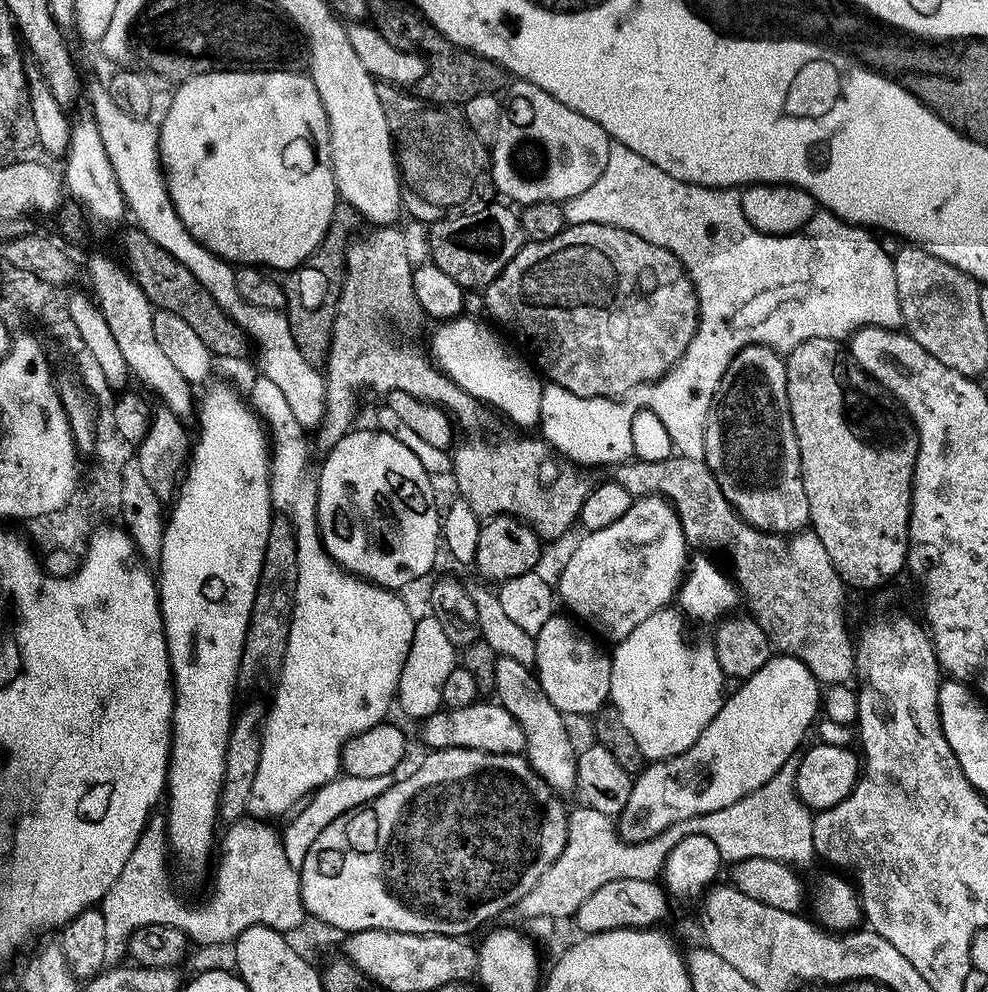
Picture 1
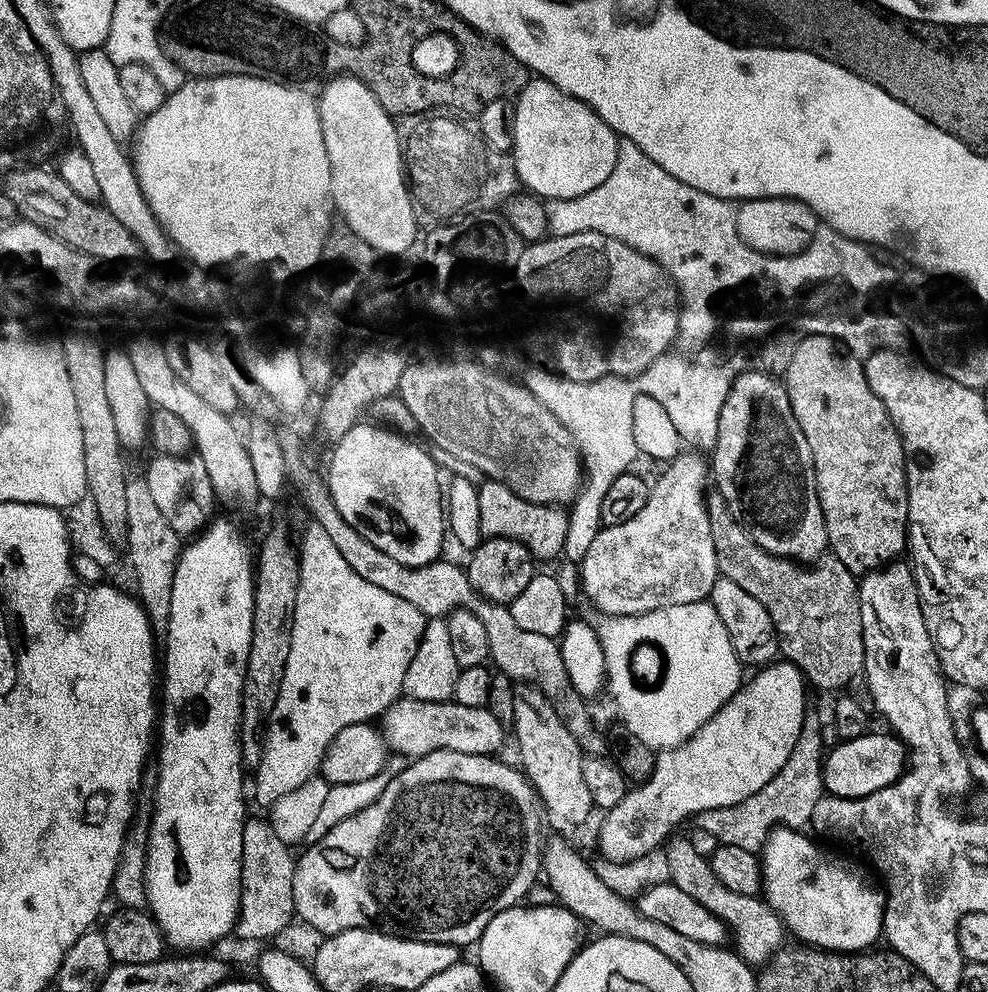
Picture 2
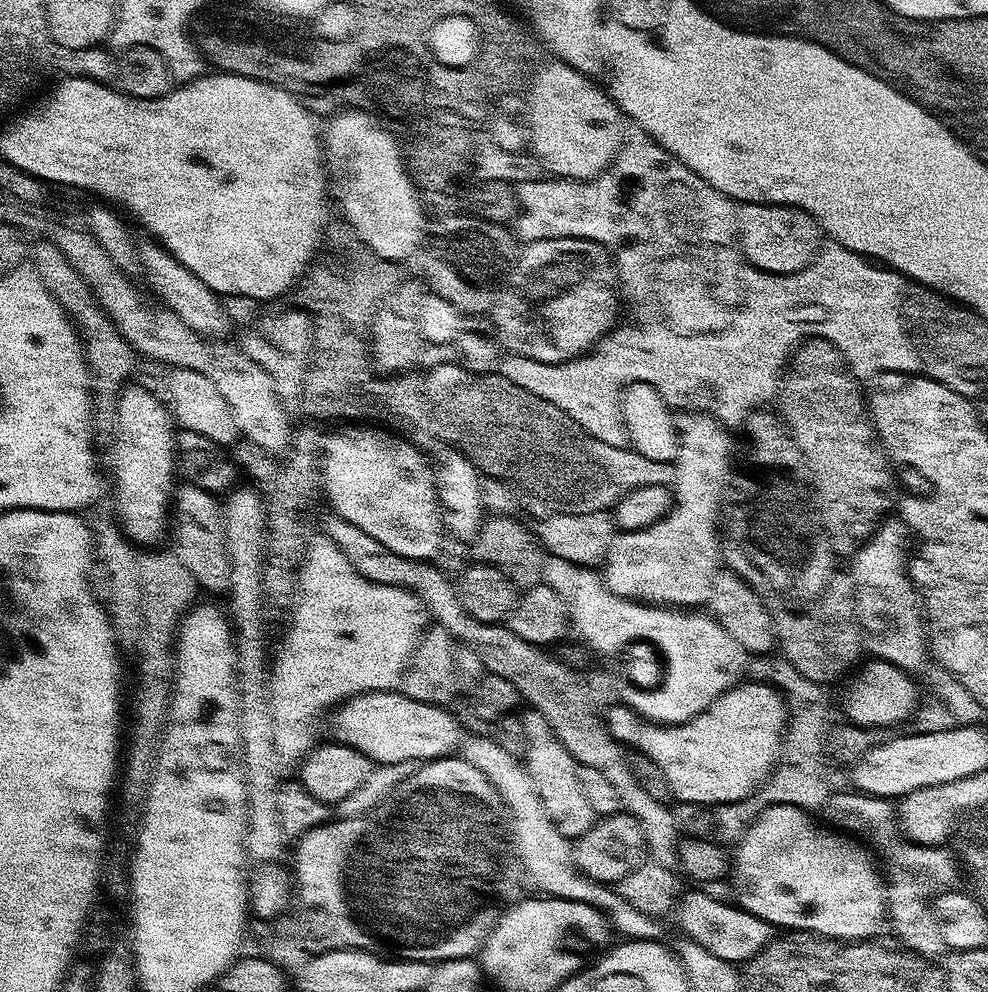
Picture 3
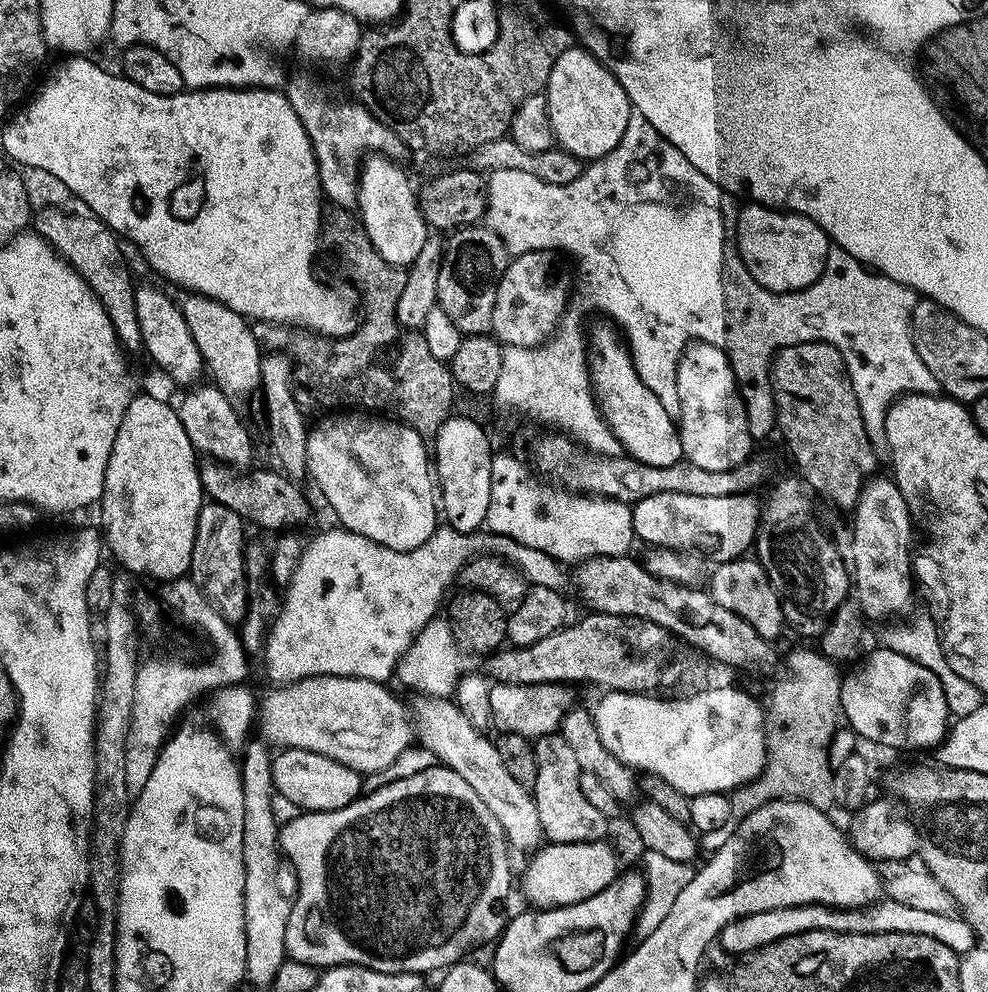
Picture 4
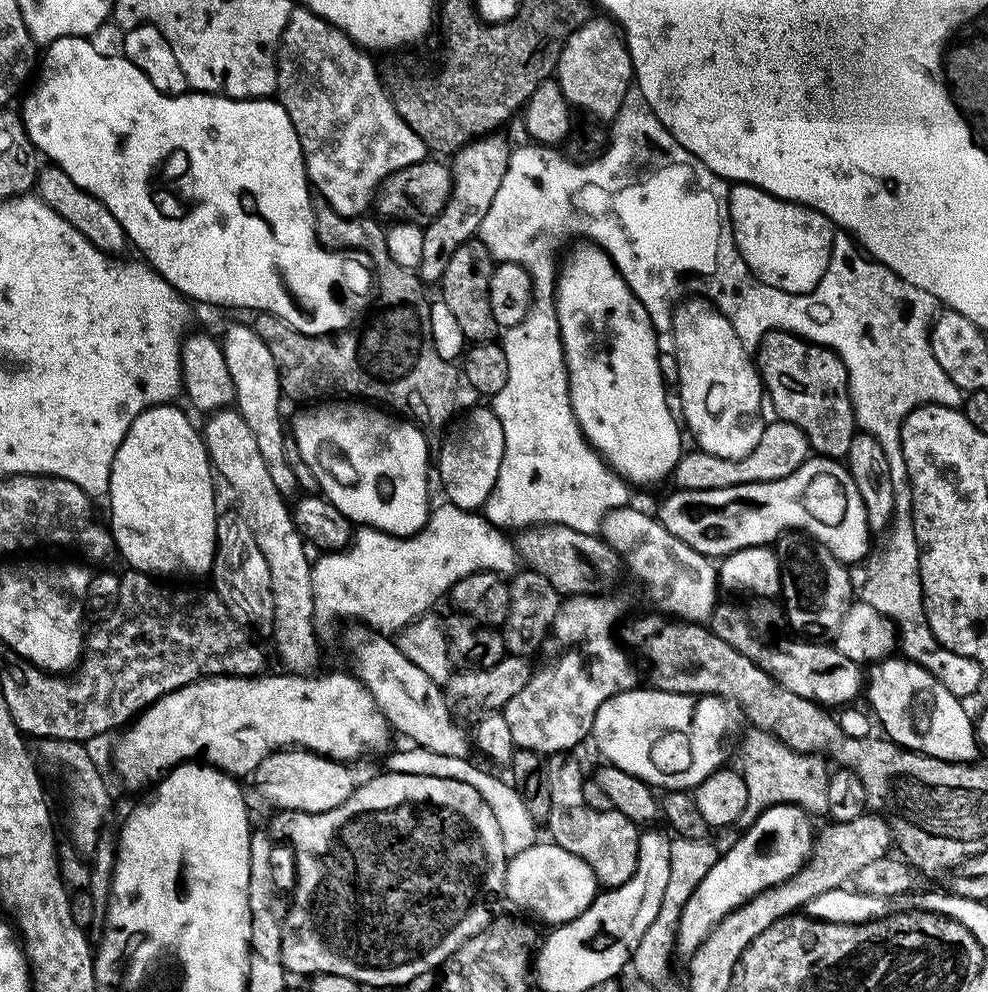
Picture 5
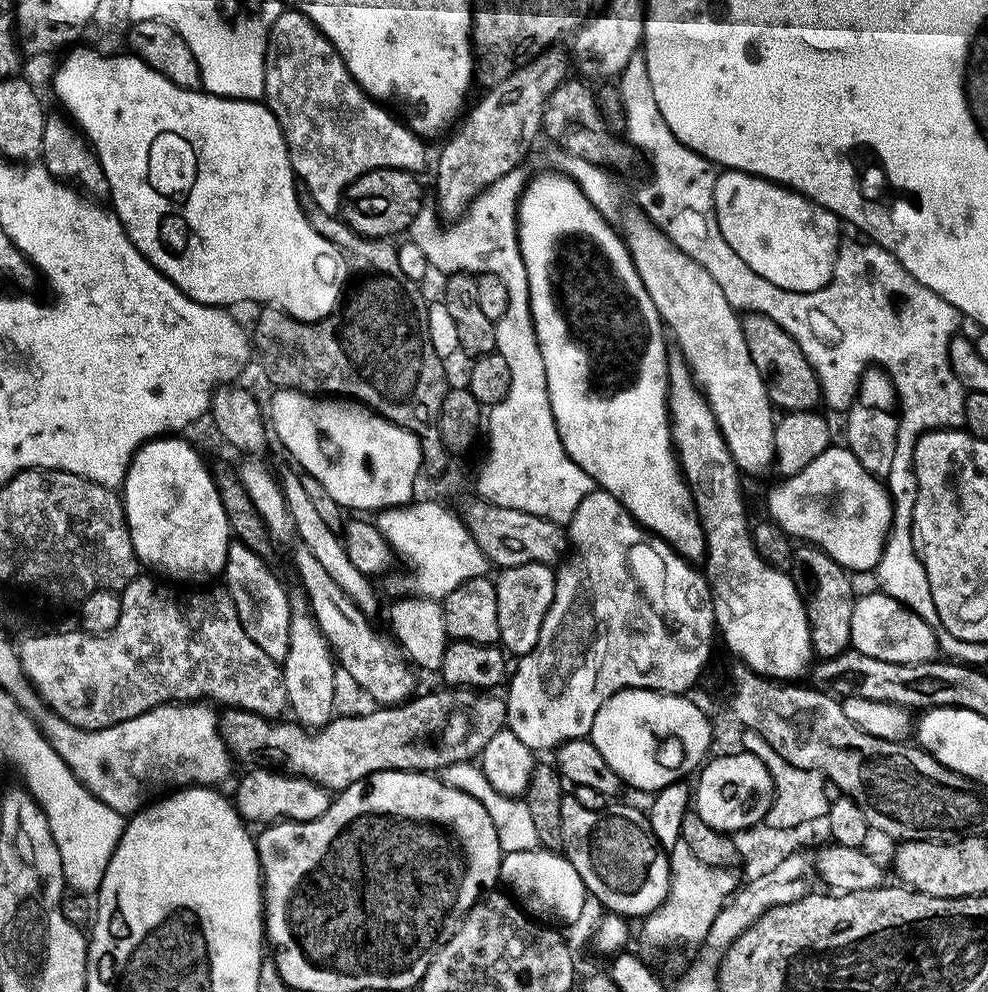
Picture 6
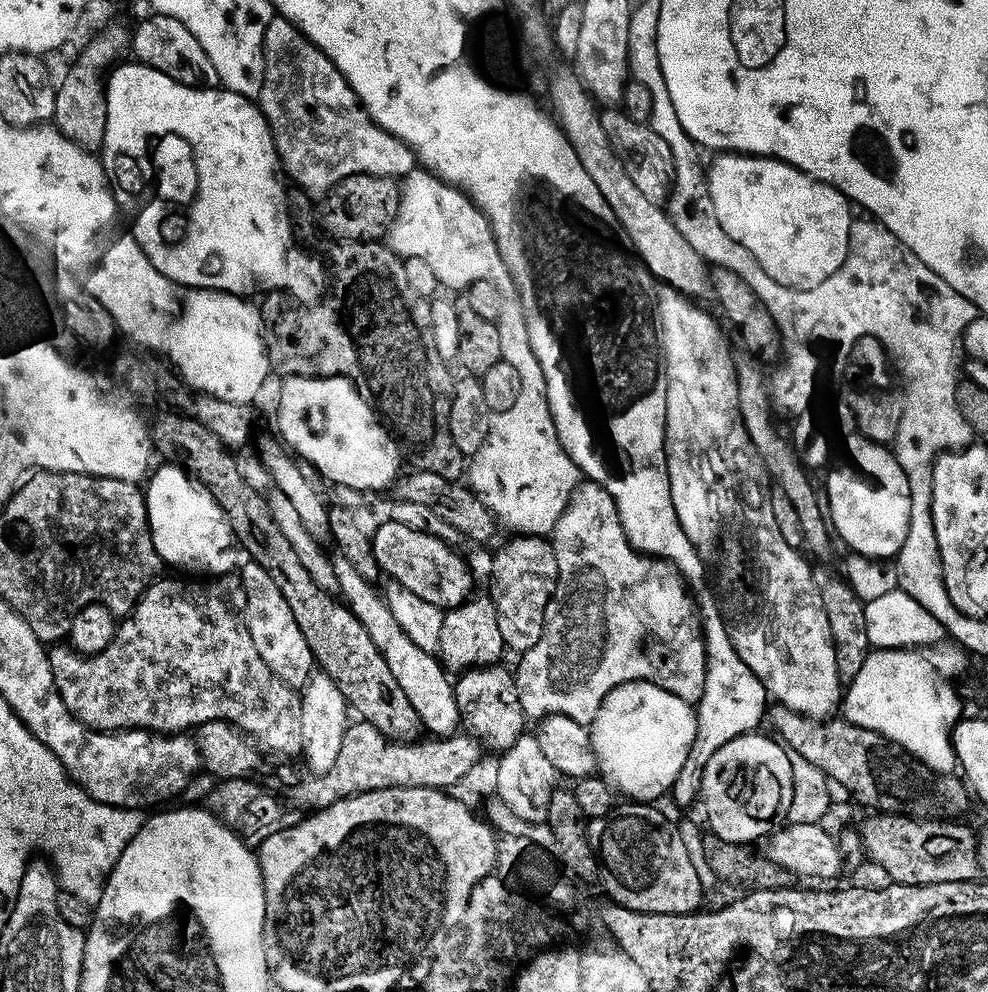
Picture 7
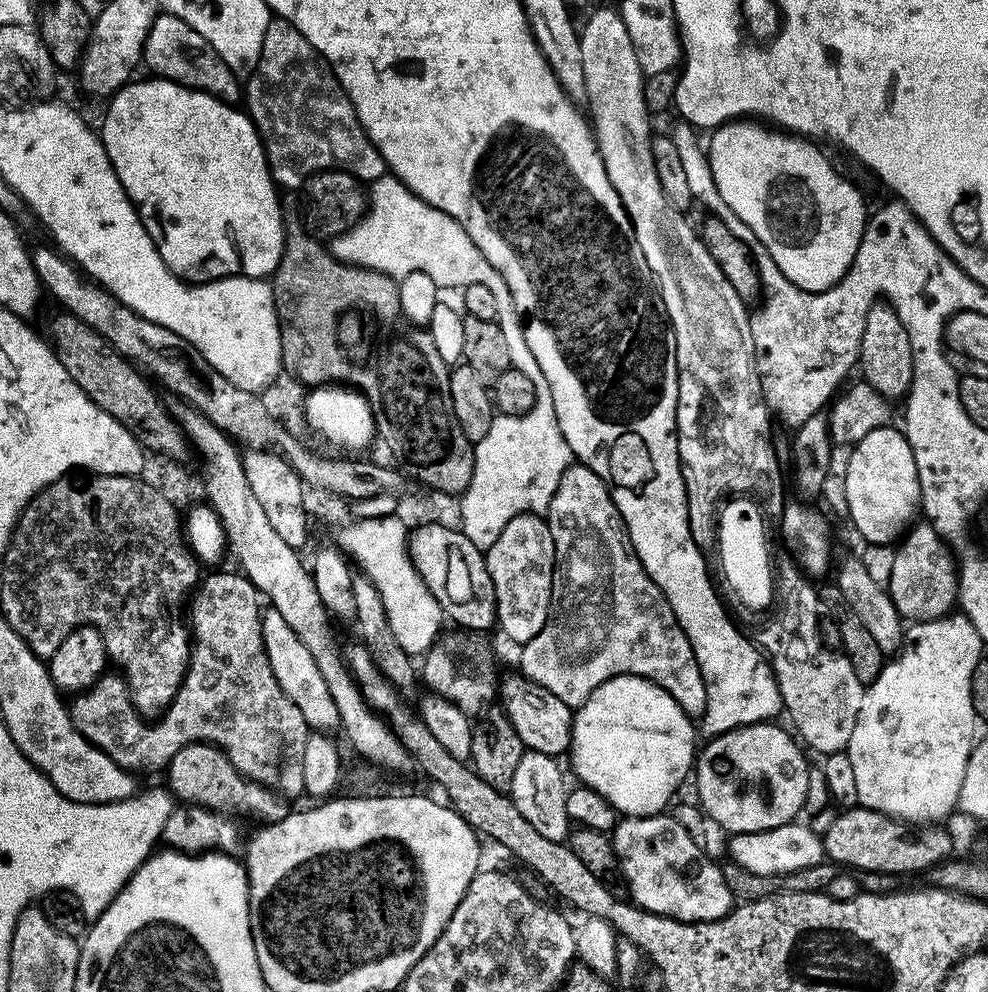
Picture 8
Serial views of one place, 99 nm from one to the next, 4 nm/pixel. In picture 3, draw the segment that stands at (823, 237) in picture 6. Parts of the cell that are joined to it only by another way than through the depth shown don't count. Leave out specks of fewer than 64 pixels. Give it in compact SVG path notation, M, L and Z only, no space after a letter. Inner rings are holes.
M745 204L736 210L736 238L745 260L774 276L800 272L822 247L822 229L808 212L782 204Z

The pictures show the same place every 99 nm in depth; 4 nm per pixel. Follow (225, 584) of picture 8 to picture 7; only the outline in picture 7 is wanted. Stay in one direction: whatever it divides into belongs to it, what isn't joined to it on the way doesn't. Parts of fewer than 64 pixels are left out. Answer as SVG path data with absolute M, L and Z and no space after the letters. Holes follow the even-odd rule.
M196 578L180 579L184 580L153 580L132 611L119 621L111 642L98 654L84 656L68 646L47 649L52 687L60 695L66 710L95 732L113 734L125 730L184 734L198 724L225 720L239 728L261 753L269 757L299 757L302 734L297 693L282 683L270 670L268 660L254 650L254 642L250 642L241 613L232 609L228 592L220 582L199 584Z

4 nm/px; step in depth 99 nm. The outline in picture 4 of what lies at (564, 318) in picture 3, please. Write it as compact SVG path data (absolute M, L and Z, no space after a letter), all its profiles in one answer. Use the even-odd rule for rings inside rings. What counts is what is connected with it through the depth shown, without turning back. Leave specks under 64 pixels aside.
M545 250L517 253L509 259L508 268L498 282L498 298L494 302L494 322L492 323L492 332L501 345L534 348L552 336L554 329L560 323L562 319L560 307L564 304L564 288L556 284L555 278L552 277L552 256L551 251Z

